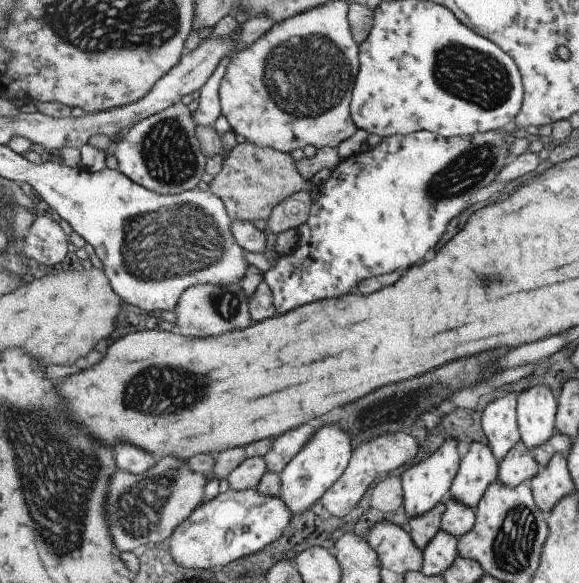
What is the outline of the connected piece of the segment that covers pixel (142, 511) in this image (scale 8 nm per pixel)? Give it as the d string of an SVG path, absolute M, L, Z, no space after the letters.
M173 454L161 456L143 473L115 471L109 480L106 516L114 546L131 552L139 544L161 543L203 500L203 486L209 476L187 468L187 460Z

